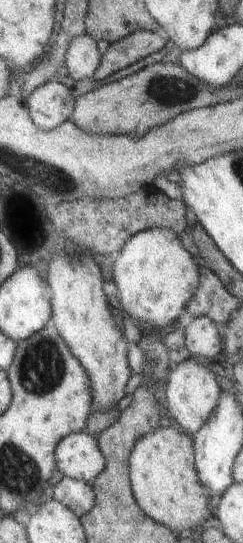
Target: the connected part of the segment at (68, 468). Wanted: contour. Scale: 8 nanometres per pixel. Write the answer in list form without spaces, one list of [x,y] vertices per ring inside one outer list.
[[[88,431],[64,436],[56,445],[55,458],[57,469],[65,477],[84,480],[90,485],[106,466],[96,437]]]

